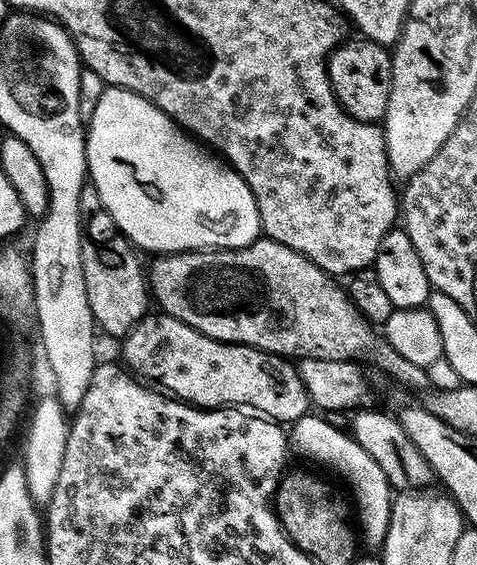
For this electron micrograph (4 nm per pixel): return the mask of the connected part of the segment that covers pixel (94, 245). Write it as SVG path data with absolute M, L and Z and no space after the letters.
M115 228L100 230L96 235L82 240L82 268L86 272L86 296L90 300L90 312L101 331L123 339L138 325L150 310L150 286L146 274L140 271L137 251L127 238Z

